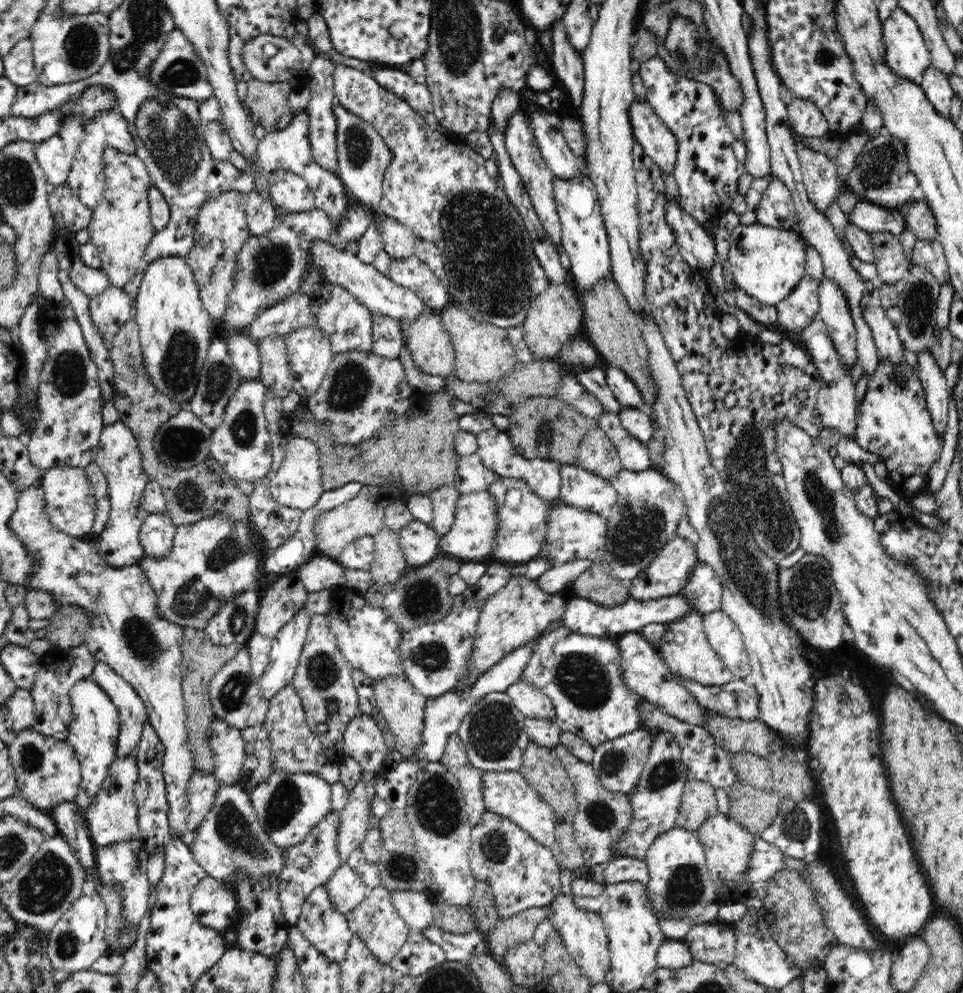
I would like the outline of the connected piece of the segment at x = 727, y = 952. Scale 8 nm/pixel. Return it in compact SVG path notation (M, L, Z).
M719 921L694 925L682 941L688 945L694 960L725 969L733 963L735 929Z

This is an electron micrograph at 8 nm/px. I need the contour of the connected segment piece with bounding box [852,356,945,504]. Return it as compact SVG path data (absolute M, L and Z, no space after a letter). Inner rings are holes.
M881 356L878 358L878 367L869 378L865 396L857 403L856 430L852 438L862 450L883 459L888 470L888 485L902 497L903 504L911 504L913 498L928 491L928 470L943 450L945 434L940 435L934 427L917 370L905 360L896 365ZM893 373L905 376L908 384L895 384L891 380Z

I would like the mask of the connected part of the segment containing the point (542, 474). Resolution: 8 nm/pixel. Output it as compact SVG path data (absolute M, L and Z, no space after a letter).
M490 428L476 435L478 456L484 466L499 474L500 477L522 479L540 498L556 503L561 491L561 464L552 459L532 458L527 459L517 454L510 443L505 431L500 432L496 428Z

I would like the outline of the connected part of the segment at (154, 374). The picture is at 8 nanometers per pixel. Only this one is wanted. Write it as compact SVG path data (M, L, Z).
M160 256L148 262L142 272L142 280L138 286L138 294L134 298L133 314L139 326L141 354L146 371L154 386L176 402L188 402L192 399L198 385L199 372L206 359L208 346L216 337L217 325L208 315L199 297L192 269L182 256Z

